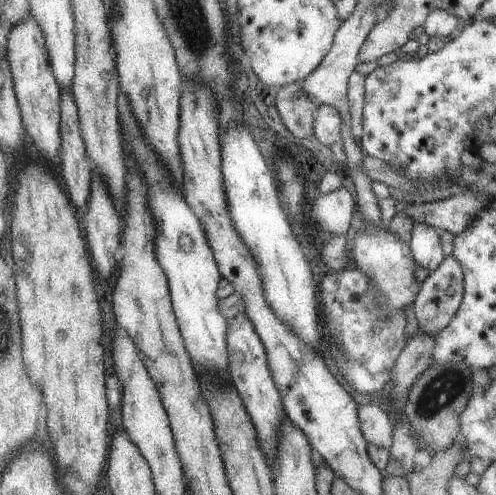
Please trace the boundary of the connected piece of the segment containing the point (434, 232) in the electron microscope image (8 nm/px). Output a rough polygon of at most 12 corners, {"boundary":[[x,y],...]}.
{"boundary":[[416,222],[409,247],[416,264],[435,271],[446,258],[436,227]]}

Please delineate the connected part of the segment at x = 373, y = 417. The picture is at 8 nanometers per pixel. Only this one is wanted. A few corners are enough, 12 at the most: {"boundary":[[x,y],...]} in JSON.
{"boundary":[[375,405],[359,407],[364,438],[389,450],[393,422]]}

